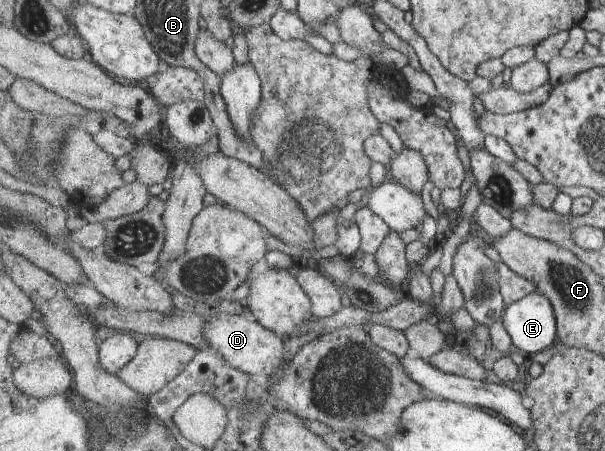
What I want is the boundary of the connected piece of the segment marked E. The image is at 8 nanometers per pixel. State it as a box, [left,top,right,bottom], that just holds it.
[503,292,559,357]

